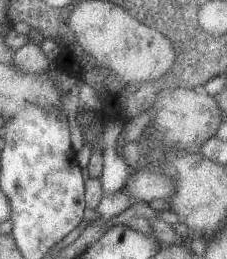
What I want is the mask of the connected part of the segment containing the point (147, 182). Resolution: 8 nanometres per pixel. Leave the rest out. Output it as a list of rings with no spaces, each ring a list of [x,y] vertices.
[[[136,171],[132,173],[130,179],[126,179],[126,189],[128,197],[134,197],[136,201],[146,202],[156,199],[167,201],[174,193],[174,181],[166,175],[151,173],[148,171]]]

